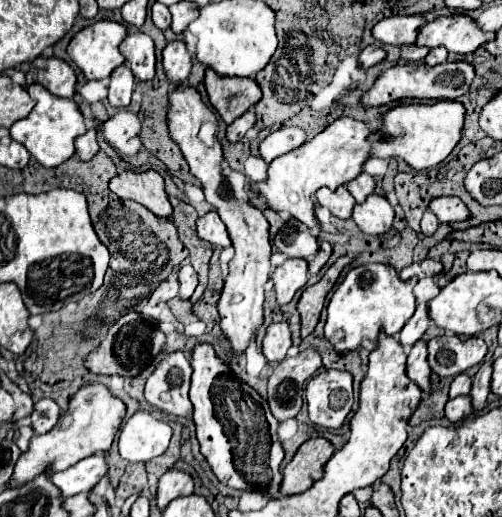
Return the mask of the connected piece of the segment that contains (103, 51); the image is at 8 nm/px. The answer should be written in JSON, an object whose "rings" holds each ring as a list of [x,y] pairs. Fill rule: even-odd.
{"rings":[[[96,21],[70,39],[66,53],[86,79],[106,79],[124,63],[124,57],[118,51],[124,37],[124,25],[116,21]]]}

